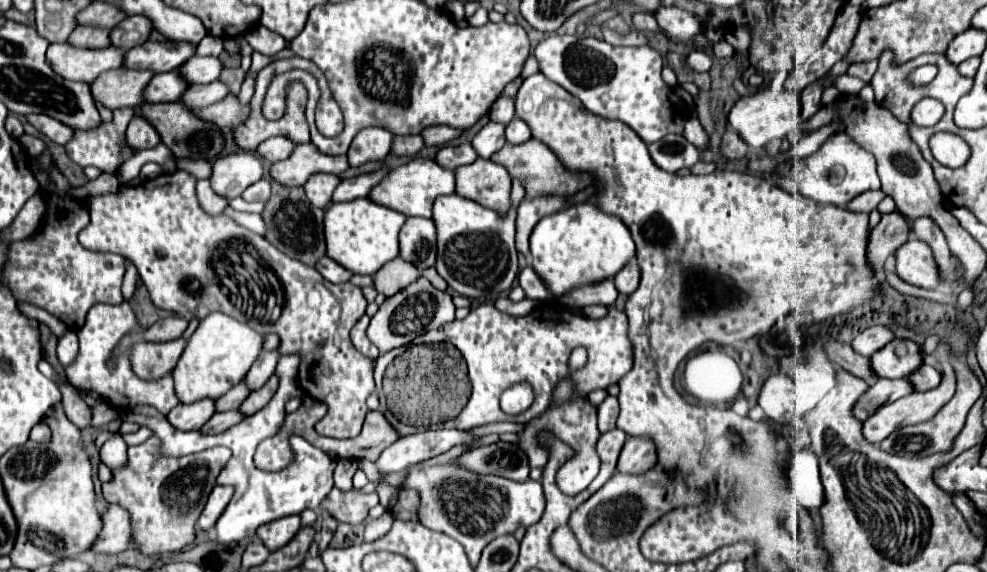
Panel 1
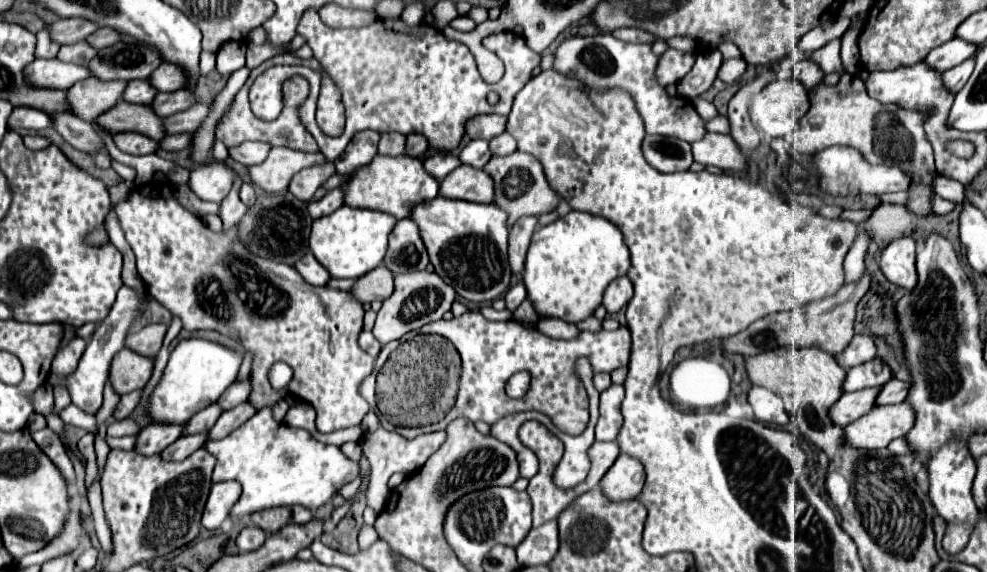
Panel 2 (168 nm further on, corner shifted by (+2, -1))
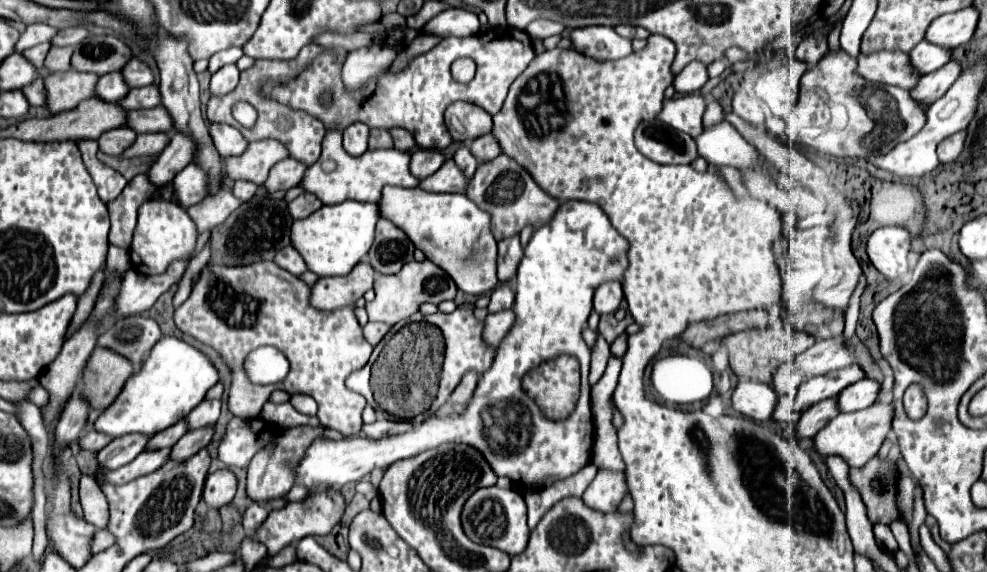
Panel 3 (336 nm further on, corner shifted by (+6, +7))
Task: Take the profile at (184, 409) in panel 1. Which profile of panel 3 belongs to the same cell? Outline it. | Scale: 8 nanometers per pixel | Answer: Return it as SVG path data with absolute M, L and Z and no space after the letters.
M126 434L114 438L106 448L100 450L98 462L108 470L116 470L128 462L132 462L140 452L144 452L150 436L148 434Z

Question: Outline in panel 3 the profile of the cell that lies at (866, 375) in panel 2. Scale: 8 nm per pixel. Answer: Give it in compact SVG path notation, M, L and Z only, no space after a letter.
M852 364L848 368L842 368L842 370L836 370L836 372L830 372L826 376L816 376L798 392L796 402L790 402L788 396L780 396L778 410L774 412L772 418L780 420L780 422L786 422L788 418L792 418L790 416L792 412L804 412L808 406L812 406L812 404L816 404L824 398L834 398L844 388L848 388L850 384L854 384L862 378L866 378L866 372L856 364Z

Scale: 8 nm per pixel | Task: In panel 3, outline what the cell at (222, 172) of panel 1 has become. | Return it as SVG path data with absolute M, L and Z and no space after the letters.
M196 162L188 164L176 178L174 178L174 194L182 202L182 206L198 204L210 192L210 176L204 168Z

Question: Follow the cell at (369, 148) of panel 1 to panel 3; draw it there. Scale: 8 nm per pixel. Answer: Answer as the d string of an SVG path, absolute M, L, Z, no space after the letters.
M356 122L344 130L344 150L350 156L362 156L368 150L368 134L370 128L362 122Z

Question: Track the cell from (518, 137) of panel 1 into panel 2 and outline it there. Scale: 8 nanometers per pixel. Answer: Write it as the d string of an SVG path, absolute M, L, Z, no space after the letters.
M504 132L504 134L500 134L500 136L490 140L490 152L492 152L492 156L508 156L514 150L516 150L516 140L508 132Z

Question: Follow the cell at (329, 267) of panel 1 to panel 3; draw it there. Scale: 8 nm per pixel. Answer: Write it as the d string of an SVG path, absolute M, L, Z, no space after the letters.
M286 246L286 248L282 248L282 250L276 254L274 262L280 264L284 270L296 274L296 276L302 276L302 274L308 270L304 258L300 256L300 252L298 252L294 246Z

